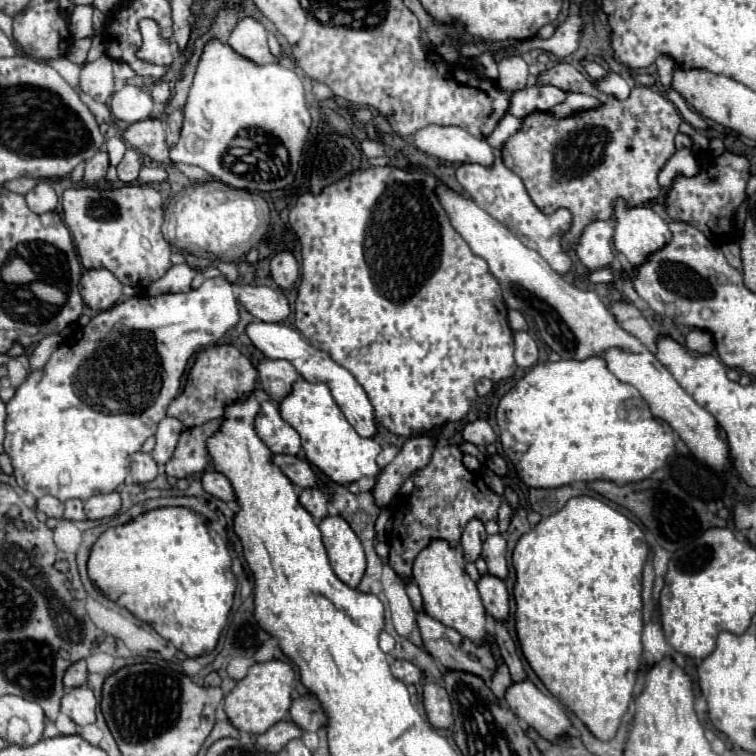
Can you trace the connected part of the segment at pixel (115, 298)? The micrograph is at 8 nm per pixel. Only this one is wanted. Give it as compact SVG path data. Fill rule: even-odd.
M92 269L80 279L80 295L90 309L104 311L120 301L122 283L108 269Z

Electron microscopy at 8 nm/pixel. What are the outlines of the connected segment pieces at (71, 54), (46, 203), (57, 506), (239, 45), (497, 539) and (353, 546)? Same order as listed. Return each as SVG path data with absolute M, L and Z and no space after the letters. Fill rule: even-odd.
M85 38L74 41L68 50L66 57L71 62L82 65L87 58L87 54L91 48L92 40L93 39Z
M38 181L36 187L26 193L26 203L34 213L48 213L48 211L56 209L58 197L56 197L56 191L52 189L50 183Z
M44 495L42 499L38 499L38 509L44 511L48 517L60 519L62 513L64 513L64 503L58 501L58 499L52 497L52 495Z
M242 17L236 23L236 27L228 39L228 45L238 55L246 57L248 61L252 61L256 65L268 65L274 61L274 55L268 49L266 35L268 35L268 31L264 29L262 23L258 23L252 17Z
M488 535L488 539L484 541L484 549L482 549L482 557L488 563L488 573L498 577L498 579L506 579L508 577L508 563L506 563L506 541L504 537L498 535Z
M340 515L324 517L318 527L322 531L322 541L328 551L330 565L338 579L350 587L358 587L366 571L366 557L362 543L352 527Z

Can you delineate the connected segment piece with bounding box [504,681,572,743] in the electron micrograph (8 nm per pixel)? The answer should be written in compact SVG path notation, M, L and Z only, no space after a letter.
M532 681L514 683L506 691L506 703L518 719L526 721L540 737L550 743L558 743L568 735L572 721L564 707L552 696L545 695Z

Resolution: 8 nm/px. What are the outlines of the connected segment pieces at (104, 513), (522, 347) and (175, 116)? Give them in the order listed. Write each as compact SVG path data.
M116 491L112 493L100 493L90 497L84 503L84 513L88 519L102 519L102 517L112 517L120 511L120 495Z
M516 331L514 343L516 343L516 353L514 353L516 365L522 369L532 367L538 361L538 347L536 347L534 339L524 331Z
M172 111L166 117L166 135L168 135L168 147L174 147L174 143L180 137L180 127L182 127L182 113L180 111Z

